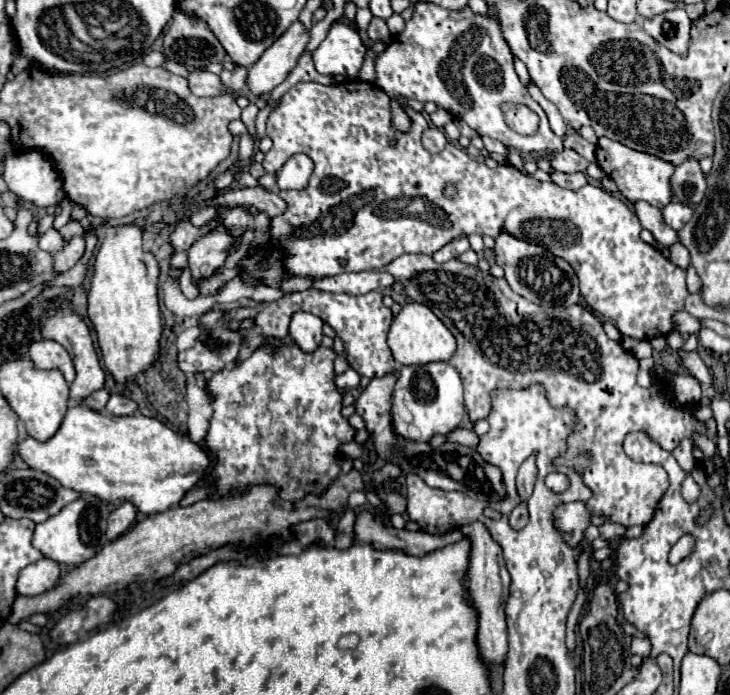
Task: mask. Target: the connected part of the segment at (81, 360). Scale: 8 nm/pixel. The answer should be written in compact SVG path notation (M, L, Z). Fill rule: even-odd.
M50 303L48 315L46 315L44 325L42 325L42 335L52 339L52 341L58 341L68 351L68 355L72 357L74 367L76 367L76 379L70 383L70 401L74 401L76 405L84 405L84 399L88 395L92 395L94 391L104 387L104 377L106 377L102 367L100 367L98 355L94 351L94 343L92 343L88 325L78 315L72 315L72 309L66 303L60 303L58 307L54 303Z

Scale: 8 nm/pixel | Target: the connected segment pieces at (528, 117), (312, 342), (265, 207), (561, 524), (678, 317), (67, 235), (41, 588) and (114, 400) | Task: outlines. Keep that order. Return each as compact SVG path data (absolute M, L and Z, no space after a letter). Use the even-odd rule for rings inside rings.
M504 105L504 115L506 115L506 123L522 135L532 135L538 129L536 113L524 105Z
M294 313L290 321L290 339L304 351L312 353L322 343L322 321L310 313Z
M260 187L226 191L220 197L212 199L212 203L216 207L236 207L236 205L250 207L250 205L254 205L256 209L264 211L268 217L276 217L286 211L286 203L284 203L284 199L280 199L278 193L266 193Z
M582 501L576 503L562 503L554 511L556 529L564 535L564 541L570 547L576 547L584 539L584 531L588 527L590 513Z
M686 311L674 313L674 315L672 315L672 323L674 323L674 331L678 331L678 333L698 333L698 331L700 331L698 319L692 317L692 315L686 313Z
M68 221L62 229L60 229L60 235L62 235L62 239L66 239L66 241L70 241L74 235L82 235L84 233L84 229L82 229L82 225L78 223L78 221Z
M42 557L40 561L36 561L20 571L18 583L16 583L16 593L26 595L26 597L42 595L50 587L54 587L58 577L60 577L58 563L48 557Z
M110 395L106 411L114 417L124 417L124 415L134 415L138 411L138 405L126 395Z

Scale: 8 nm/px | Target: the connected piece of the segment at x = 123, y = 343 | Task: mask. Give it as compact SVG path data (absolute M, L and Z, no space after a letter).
M116 225L108 227L104 241L94 259L92 267L92 285L88 291L88 317L96 329L98 345L102 351L102 359L106 369L110 369L112 377L120 383L130 381L138 375L138 371L146 371L156 359L160 349L160 333L162 333L162 313L158 301L158 275L160 267L152 253L144 251L142 247L142 231L132 225Z

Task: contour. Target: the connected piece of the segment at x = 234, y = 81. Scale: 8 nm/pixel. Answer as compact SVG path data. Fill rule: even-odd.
M238 65L238 67L232 69L232 71L224 69L224 71L220 73L220 81L224 83L226 89L230 89L230 91L234 91L234 93L244 93L244 91L246 91L246 75L248 75L248 71Z

